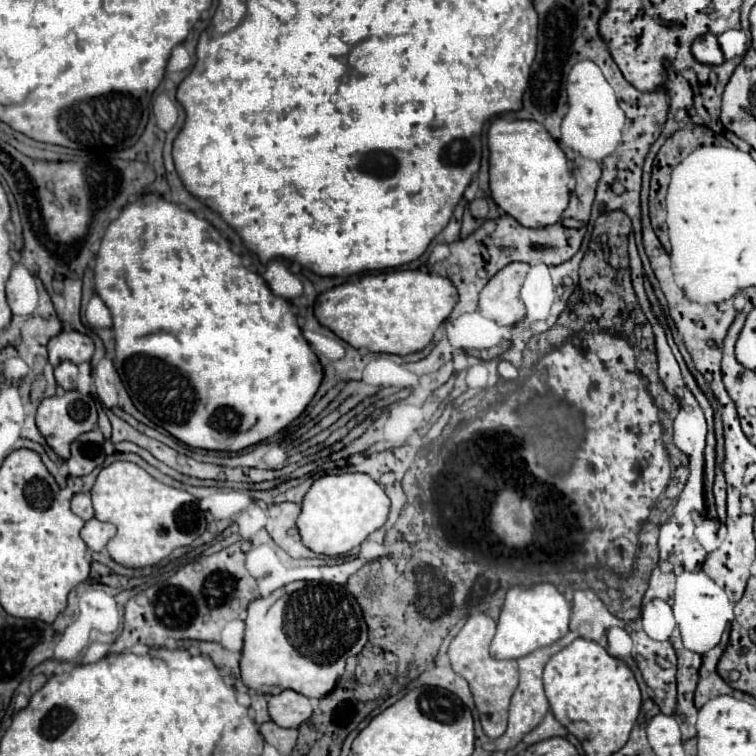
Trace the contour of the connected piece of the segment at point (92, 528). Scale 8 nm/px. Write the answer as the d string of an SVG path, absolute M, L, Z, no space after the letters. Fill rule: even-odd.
M89 519L85 523L85 527L81 529L81 539L85 541L85 545L91 549L91 551L103 551L107 541L115 535L115 525L111 523L103 523L99 519Z

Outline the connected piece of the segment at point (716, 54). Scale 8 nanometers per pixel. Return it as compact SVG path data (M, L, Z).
M707 33L699 39L695 39L691 53L699 63L705 63L705 65L721 65L725 61L723 53L719 49L719 43L717 43L717 37L713 33Z

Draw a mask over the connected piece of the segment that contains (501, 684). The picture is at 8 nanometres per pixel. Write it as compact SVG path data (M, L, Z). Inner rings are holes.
M475 613L465 621L461 631L453 637L447 655L449 655L453 671L457 675L461 675L463 679L467 679L467 683L471 687L485 735L491 739L497 739L507 729L509 699L511 699L513 691L517 689L517 663L515 661L497 661L489 655L489 643L493 639L493 635L495 635L495 621L485 613Z

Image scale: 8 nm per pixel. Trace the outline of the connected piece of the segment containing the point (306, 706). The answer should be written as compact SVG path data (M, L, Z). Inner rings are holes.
M285 689L279 695L269 697L269 715L279 727L299 727L313 713L313 707L305 695Z

